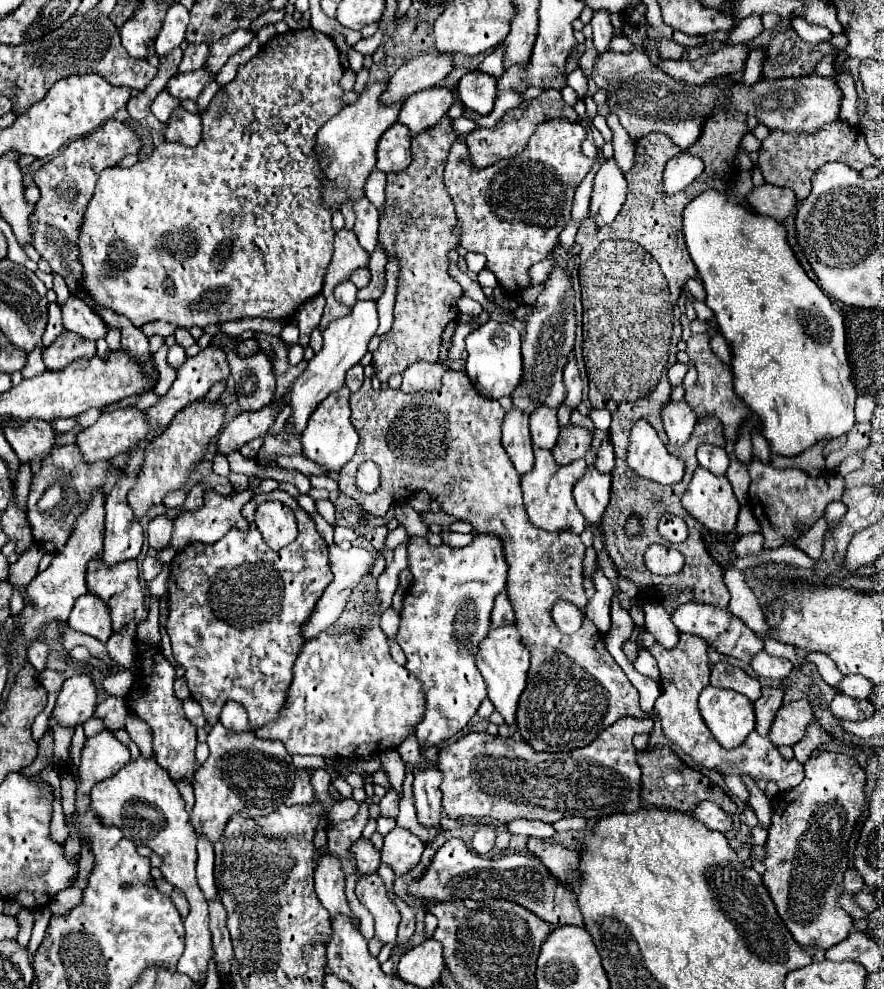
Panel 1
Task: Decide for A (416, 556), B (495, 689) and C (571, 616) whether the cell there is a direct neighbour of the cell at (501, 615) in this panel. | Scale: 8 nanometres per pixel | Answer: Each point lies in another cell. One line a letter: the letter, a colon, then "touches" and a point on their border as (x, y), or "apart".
A: touches (492, 607)
B: touches (501, 626)
C: apart

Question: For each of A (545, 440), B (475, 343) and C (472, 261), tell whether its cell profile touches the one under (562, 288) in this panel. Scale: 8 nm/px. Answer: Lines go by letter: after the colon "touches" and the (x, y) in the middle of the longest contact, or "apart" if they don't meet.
A: touches (543, 406)
B: touches (521, 367)
C: apart

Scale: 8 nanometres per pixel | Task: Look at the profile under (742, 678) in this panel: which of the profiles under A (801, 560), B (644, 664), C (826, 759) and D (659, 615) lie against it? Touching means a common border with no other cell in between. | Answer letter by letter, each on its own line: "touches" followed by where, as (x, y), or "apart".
A: apart
B: apart
C: apart
D: apart

